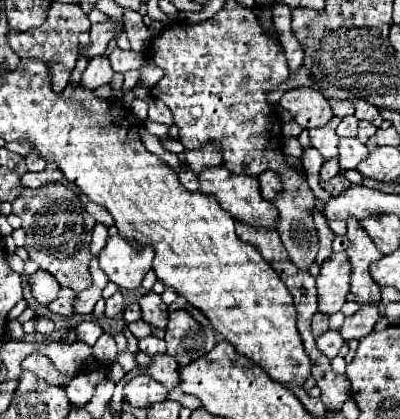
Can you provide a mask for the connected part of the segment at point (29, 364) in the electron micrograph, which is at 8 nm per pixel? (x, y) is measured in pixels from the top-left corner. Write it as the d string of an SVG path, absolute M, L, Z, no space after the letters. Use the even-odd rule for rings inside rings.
M30 354L24 362L22 362L22 368L24 370L32 370L36 376L44 378L48 384L54 384L54 386L66 386L78 372L72 372L72 374L64 374L60 372L52 360L44 354Z

